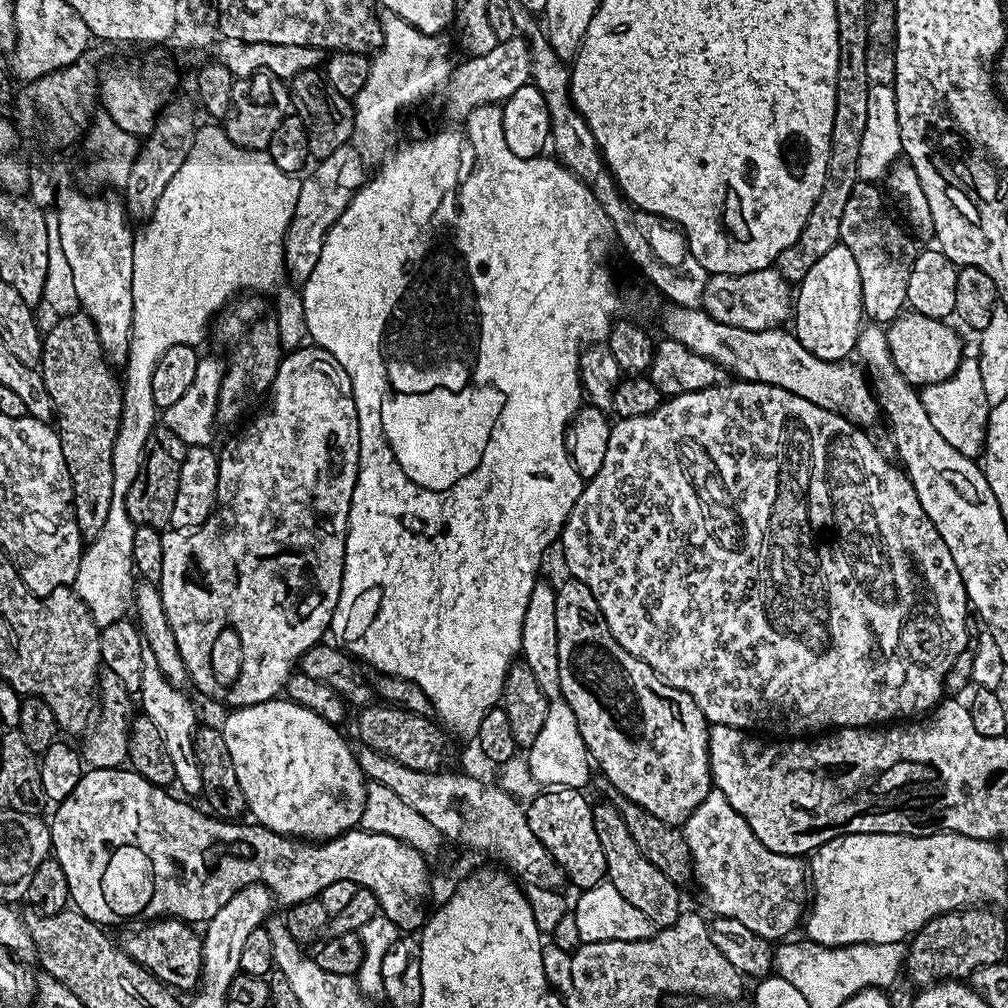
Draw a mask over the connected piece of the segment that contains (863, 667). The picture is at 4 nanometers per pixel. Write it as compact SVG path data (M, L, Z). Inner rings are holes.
M732 380L718 386L707 387L706 390L667 397L650 414L625 420L617 419L613 423L610 442L606 445L606 458L602 461L602 470L598 470L598 474L594 474L594 478L585 483L582 494L568 512L568 521L558 537L559 547L564 547L564 560L568 563L567 575L590 586L590 594L594 594L610 626L610 634L616 641L630 654L634 654L634 658L646 662L646 666L655 670L667 684L690 694L694 702L698 702L698 710L702 710L709 725L721 724L745 730L765 728L768 732L777 732L778 735L784 736L780 738L800 738L805 734L820 734L825 730L838 728L884 726L889 722L899 721L896 720L899 716L916 718L935 708L945 695L946 674L950 666L954 666L954 658L958 658L958 654L969 647L967 624L970 605L962 582L962 574L958 574L958 566L954 566L954 558L950 558L950 550L946 550L942 534L938 534L934 522L926 518L926 510L922 510L922 502L918 502L918 494L914 494L914 486L909 482L907 475L895 463L890 464L887 458L872 445L871 438L864 432L867 431L863 427L853 424L848 417L841 416L839 412L818 406L806 398L798 398L798 394L790 394L790 390L778 387L776 384L741 380Z

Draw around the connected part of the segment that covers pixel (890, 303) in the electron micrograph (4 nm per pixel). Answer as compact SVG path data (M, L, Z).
M857 182L854 190L850 190L850 198L846 202L846 210L842 214L840 243L854 254L855 264L858 265L864 316L873 324L887 326L905 311L908 302L906 290L910 287L910 270L914 270L918 245L904 233L905 225L899 219L896 221L888 213L888 208L884 205L885 193L881 189L880 193L876 188L879 187L872 182Z

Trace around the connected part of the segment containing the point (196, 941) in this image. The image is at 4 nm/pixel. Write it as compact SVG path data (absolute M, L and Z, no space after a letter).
M161 918L145 923L137 932L122 940L124 953L138 962L147 972L154 974L173 990L195 989L202 970L202 936L193 925L183 920Z

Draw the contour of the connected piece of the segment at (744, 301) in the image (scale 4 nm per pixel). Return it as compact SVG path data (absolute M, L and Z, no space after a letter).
M775 267L754 270L746 274L709 275L704 291L703 311L710 318L726 326L738 326L746 330L766 330L789 323L793 315L794 288Z

